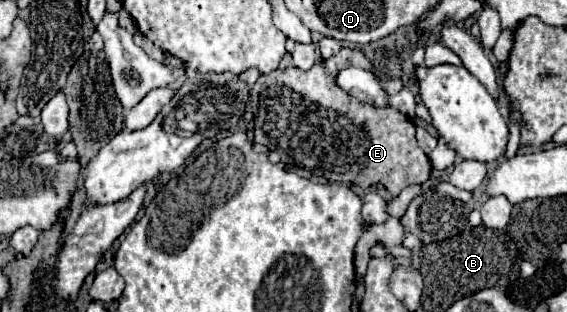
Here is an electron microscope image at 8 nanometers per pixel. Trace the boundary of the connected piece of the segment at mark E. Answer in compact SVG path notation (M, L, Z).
M333 56L307 72L287 68L259 76L249 90L251 102L257 102L255 142L279 152L283 164L301 166L329 182L357 184L363 190L379 182L391 198L411 184L425 184L431 160L417 146L413 122L391 108L373 108L345 94L335 84L339 64Z

